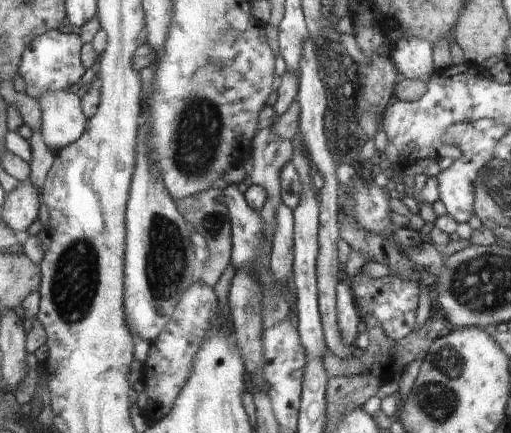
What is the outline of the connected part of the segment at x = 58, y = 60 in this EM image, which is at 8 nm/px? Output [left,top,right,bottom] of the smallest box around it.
[21,30,87,100]

